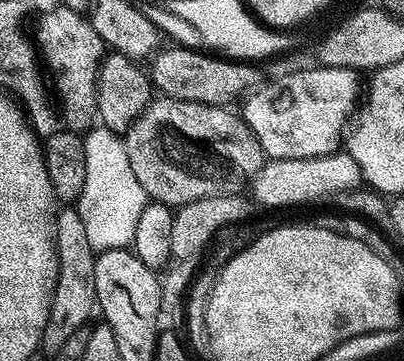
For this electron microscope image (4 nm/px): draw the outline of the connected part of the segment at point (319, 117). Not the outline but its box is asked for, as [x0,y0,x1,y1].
[241,66,361,159]

